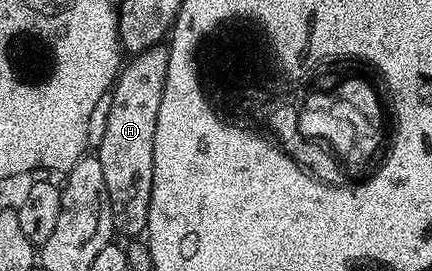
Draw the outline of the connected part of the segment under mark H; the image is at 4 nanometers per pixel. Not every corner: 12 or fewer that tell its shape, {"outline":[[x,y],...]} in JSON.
{"outline":[[167,46],[137,51],[110,92],[98,158],[112,225],[145,234]]}

